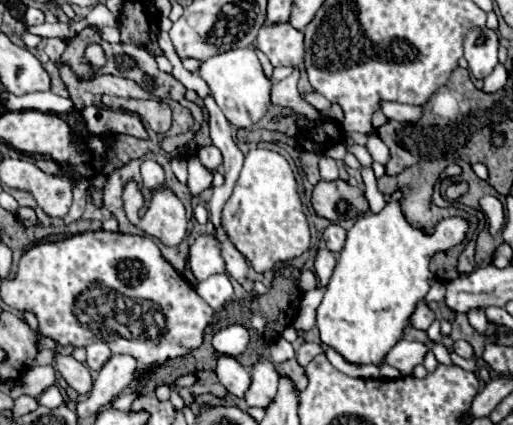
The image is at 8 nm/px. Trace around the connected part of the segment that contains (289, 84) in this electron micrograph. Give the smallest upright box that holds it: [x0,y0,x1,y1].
[271,68,323,122]

